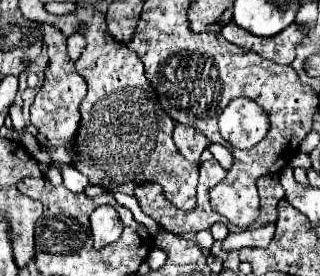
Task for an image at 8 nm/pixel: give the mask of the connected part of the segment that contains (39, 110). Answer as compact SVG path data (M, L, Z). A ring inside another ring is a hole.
M39 25L43 43L47 45L49 65L45 69L45 83L39 89L35 103L31 105L31 123L39 129L37 141L51 153L53 161L57 163L69 163L71 153L67 147L73 143L73 137L79 127L79 105L81 99L87 93L85 81L81 75L77 75L75 65L71 59L67 59L67 37L53 25Z

